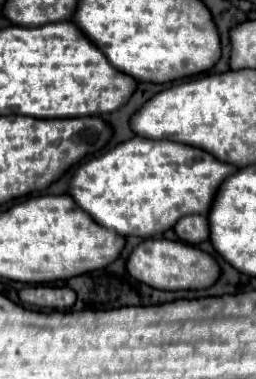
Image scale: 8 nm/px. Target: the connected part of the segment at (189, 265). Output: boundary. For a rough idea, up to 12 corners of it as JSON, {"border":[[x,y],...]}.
{"border":[[143,241],[127,271],[163,291],[209,289],[217,261],[183,241]]}

